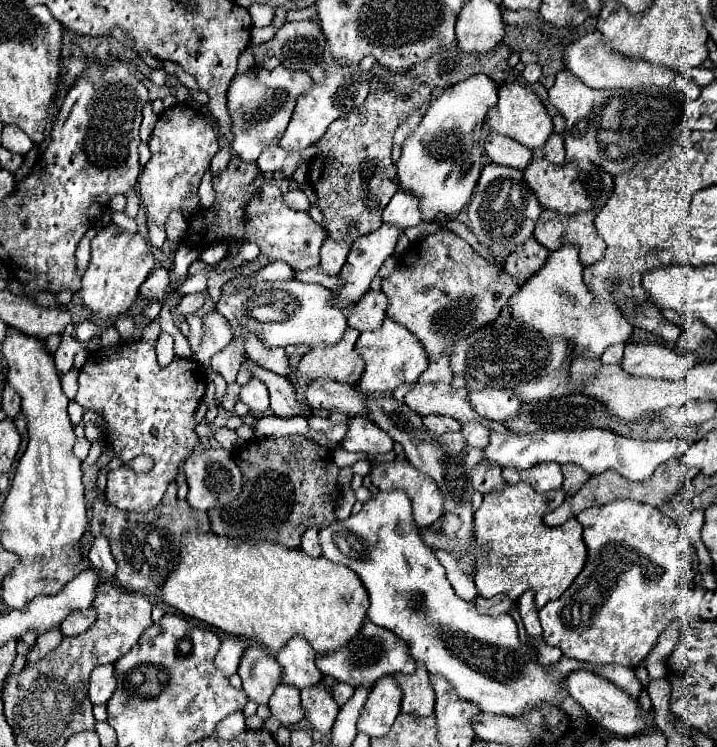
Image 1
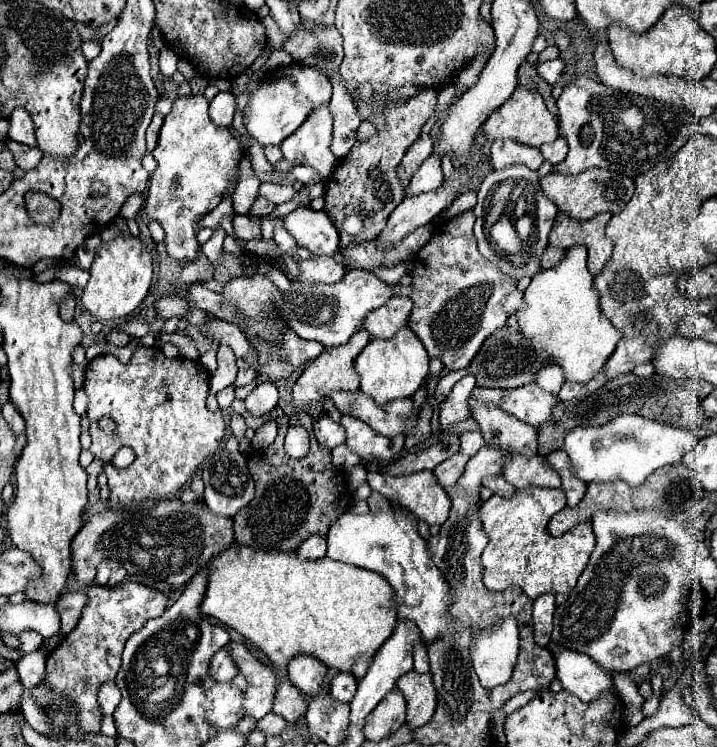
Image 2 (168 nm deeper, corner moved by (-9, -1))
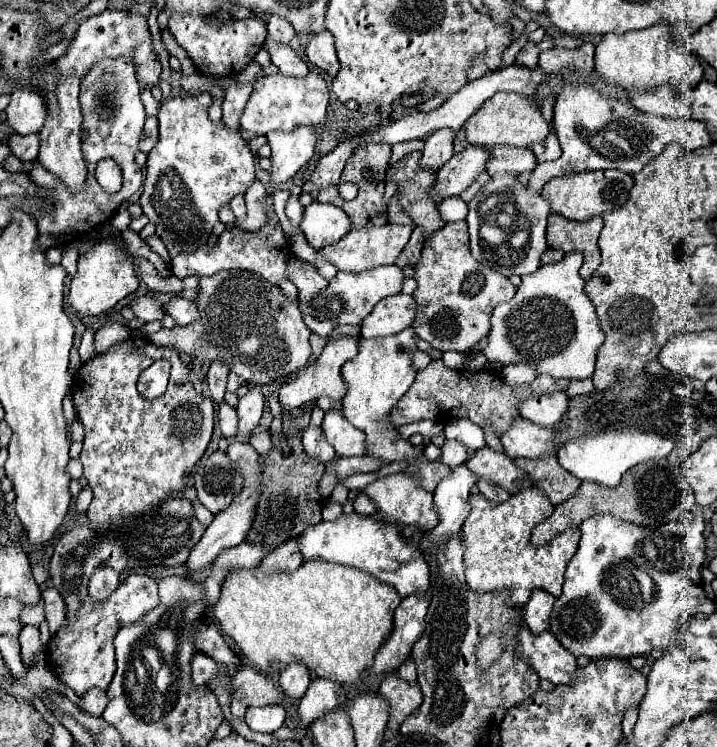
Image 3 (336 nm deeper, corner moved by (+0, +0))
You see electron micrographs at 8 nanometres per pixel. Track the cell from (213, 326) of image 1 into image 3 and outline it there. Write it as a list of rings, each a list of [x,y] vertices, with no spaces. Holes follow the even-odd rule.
[[[216,360],[206,376],[206,384],[210,390],[210,396],[214,402],[224,402],[224,394],[226,394],[226,378],[228,378],[228,366],[224,366],[220,360]]]

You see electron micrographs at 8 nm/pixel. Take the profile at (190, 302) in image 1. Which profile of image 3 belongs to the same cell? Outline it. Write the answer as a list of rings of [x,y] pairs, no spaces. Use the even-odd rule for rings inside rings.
[[[149,291],[148,294],[151,296],[142,296],[142,298],[138,298],[138,300],[132,304],[132,310],[134,310],[136,318],[140,318],[142,322],[162,320],[162,316],[164,316],[164,308],[162,308],[162,304],[160,303],[164,304],[169,302],[174,295],[155,291]]]

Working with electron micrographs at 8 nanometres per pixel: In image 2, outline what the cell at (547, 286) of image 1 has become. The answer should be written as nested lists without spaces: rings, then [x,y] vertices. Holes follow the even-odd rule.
[[[585,247],[567,249],[565,257],[553,269],[539,271],[537,275],[533,275],[531,285],[525,289],[525,295],[523,295],[523,307],[515,315],[519,319],[521,333],[531,341],[531,345],[539,353],[547,353],[551,359],[555,359],[555,363],[563,367],[567,381],[573,381],[573,383],[587,383],[589,379],[593,379],[599,373],[599,369],[605,365],[605,361],[611,357],[611,353],[615,351],[622,337],[621,331],[617,331],[615,325],[601,313],[599,295],[593,287],[593,275],[587,269]]]

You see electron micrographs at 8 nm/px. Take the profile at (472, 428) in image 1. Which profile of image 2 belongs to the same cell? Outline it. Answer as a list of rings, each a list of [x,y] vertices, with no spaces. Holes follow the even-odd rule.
[[[469,431],[469,433],[463,433],[461,437],[461,453],[473,457],[481,447],[485,447],[485,439],[481,435],[481,431]]]

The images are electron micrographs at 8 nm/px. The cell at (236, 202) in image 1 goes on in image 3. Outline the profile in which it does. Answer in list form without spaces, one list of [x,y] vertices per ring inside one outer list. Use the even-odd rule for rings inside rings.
[[[312,202],[310,206],[304,208],[300,228],[314,250],[322,250],[338,242],[352,230],[350,218],[344,210],[336,208],[334,204],[320,202]]]

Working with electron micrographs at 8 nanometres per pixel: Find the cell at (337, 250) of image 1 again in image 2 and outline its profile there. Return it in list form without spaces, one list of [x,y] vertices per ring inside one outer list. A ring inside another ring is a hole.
[[[321,255],[307,261],[299,261],[301,283],[339,283],[347,269],[339,255]]]

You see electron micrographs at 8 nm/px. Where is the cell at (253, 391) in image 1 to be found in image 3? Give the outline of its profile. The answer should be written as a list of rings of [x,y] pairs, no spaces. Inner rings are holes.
[[[250,388],[246,396],[240,398],[236,412],[238,412],[238,438],[250,438],[252,430],[258,426],[264,408],[264,396],[260,388]]]

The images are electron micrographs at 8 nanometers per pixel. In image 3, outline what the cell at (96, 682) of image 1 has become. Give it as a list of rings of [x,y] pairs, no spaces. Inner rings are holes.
[[[92,688],[84,696],[80,696],[80,708],[92,716],[102,716],[106,704],[108,704],[106,692],[100,688]]]

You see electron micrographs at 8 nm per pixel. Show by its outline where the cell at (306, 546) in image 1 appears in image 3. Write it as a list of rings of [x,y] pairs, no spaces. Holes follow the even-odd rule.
[[[288,540],[282,546],[278,546],[272,554],[268,554],[262,562],[260,568],[264,572],[292,572],[302,564],[302,556],[298,550],[296,540]]]

